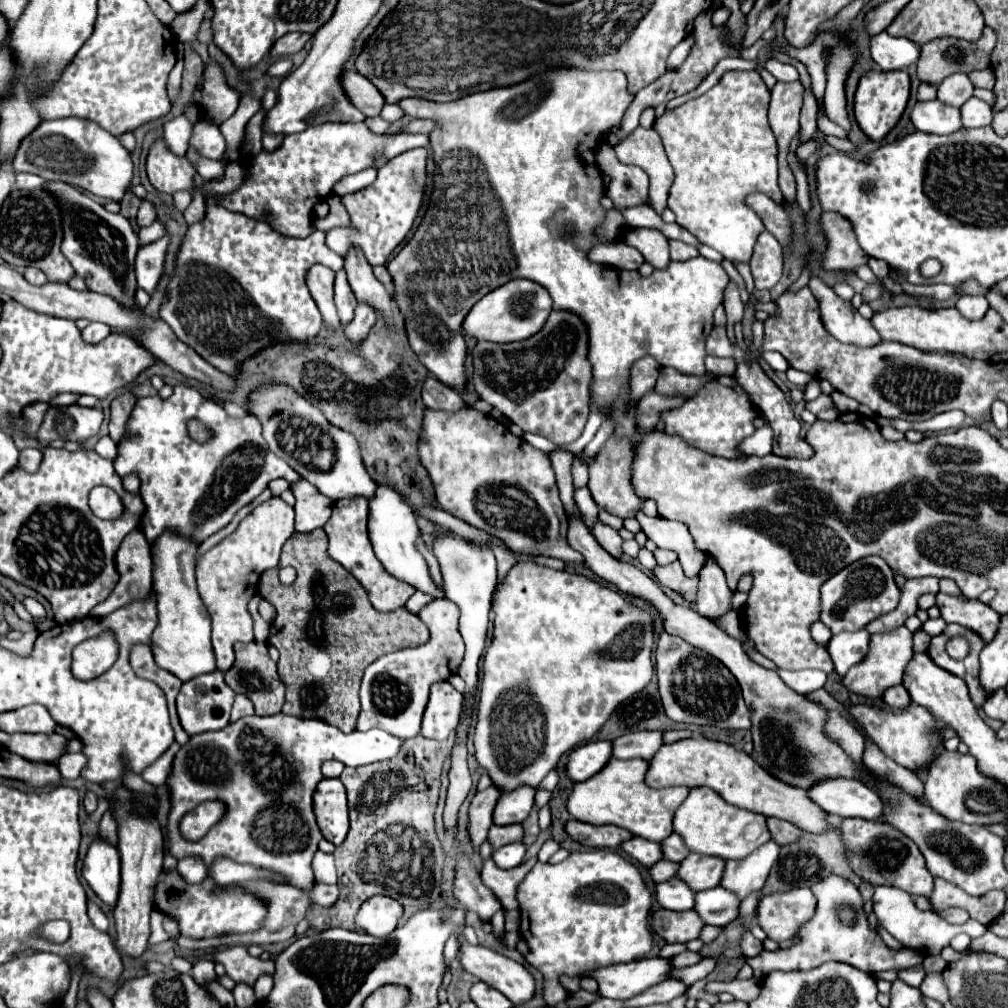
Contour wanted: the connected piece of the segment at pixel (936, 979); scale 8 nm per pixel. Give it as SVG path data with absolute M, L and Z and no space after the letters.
M940 973L926 975L926 979L920 985L920 991L922 991L922 995L926 995L926 997L938 1001L938 1003L946 1003L948 1001L948 989L942 985Z

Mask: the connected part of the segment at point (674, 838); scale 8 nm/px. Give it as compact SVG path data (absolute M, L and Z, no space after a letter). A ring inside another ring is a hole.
M672 833L668 839L664 839L662 847L664 847L664 859L668 861L682 861L690 853L688 847L684 847L684 841L678 833Z

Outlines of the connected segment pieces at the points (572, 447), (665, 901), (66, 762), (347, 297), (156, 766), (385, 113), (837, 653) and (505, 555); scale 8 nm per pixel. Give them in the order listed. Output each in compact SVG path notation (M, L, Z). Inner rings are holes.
M591 411L582 435L576 441L574 441L574 443L558 447L558 449L566 449L574 454L581 453L582 449L584 449L584 447L592 440L600 428L602 421L603 418L600 413Z
M674 877L670 881L656 885L656 901L660 907L670 911L688 911L694 907L694 891L688 887L686 881Z
M68 753L68 755L64 755L62 759L59 759L58 769L63 778L73 780L80 776L86 763L88 763L86 755L82 755L82 753Z
M340 269L336 273L336 285L334 285L334 293L336 293L336 307L338 307L338 315L340 315L340 323L348 325L352 321L354 309L356 309L356 297L352 293L352 289L348 287L348 279L346 279L346 271Z
M174 741L174 743L168 747L168 751L164 751L164 753L160 755L160 759L156 759L154 763L150 763L150 765L142 771L142 777L144 777L148 783L156 785L156 787L164 785L164 781L166 781L166 777L168 777L168 773L170 773L170 767L172 767L172 759L174 759L174 755L176 755L178 749L180 749L180 745Z
M385 104L382 108L380 116L384 120L393 123L402 118L404 116L404 113L397 104Z
M864 629L854 631L854 633L838 633L830 639L828 653L834 661L838 675L846 675L846 671L852 665L860 663L866 657L868 641L870 641L870 635Z
M494 546L492 547L492 550L497 561L497 570L498 570L497 585L498 585L498 583L500 583L502 579L504 579L507 573L506 570L510 570L516 564L517 561L514 558L514 556L510 554L508 549ZM499 571L502 571L502 572L499 572Z

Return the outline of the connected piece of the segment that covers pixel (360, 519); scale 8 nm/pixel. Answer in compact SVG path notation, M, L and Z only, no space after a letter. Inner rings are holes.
M362 495L358 497L350 497L350 499L338 499L332 507L332 517L328 519L328 523L324 525L324 531L330 539L330 547L328 553L334 561L338 561L342 567L346 567L366 589L370 603L374 605L376 611L396 611L400 607L404 607L404 603L408 601L408 597L416 591L412 589L412 585L392 577L384 565L376 559L370 539L368 539L368 531L366 531L366 519L368 519L368 499L364 499Z

